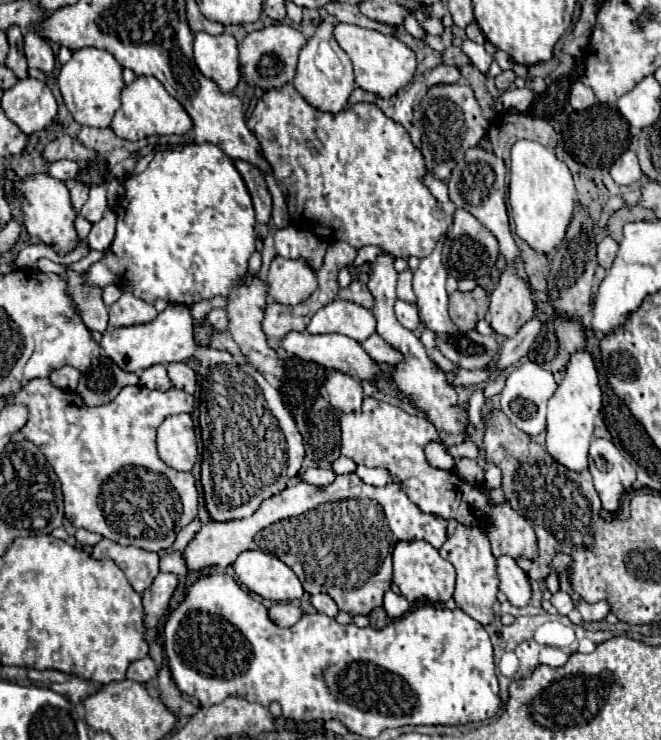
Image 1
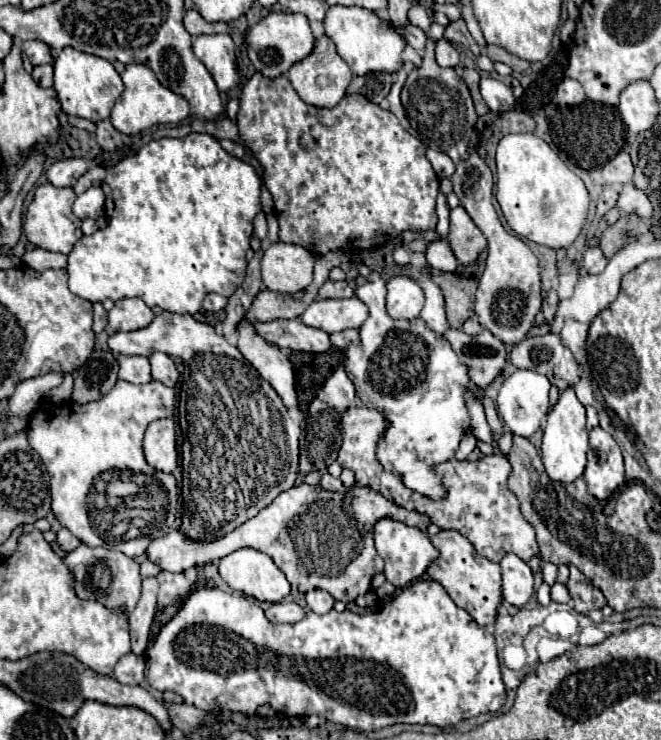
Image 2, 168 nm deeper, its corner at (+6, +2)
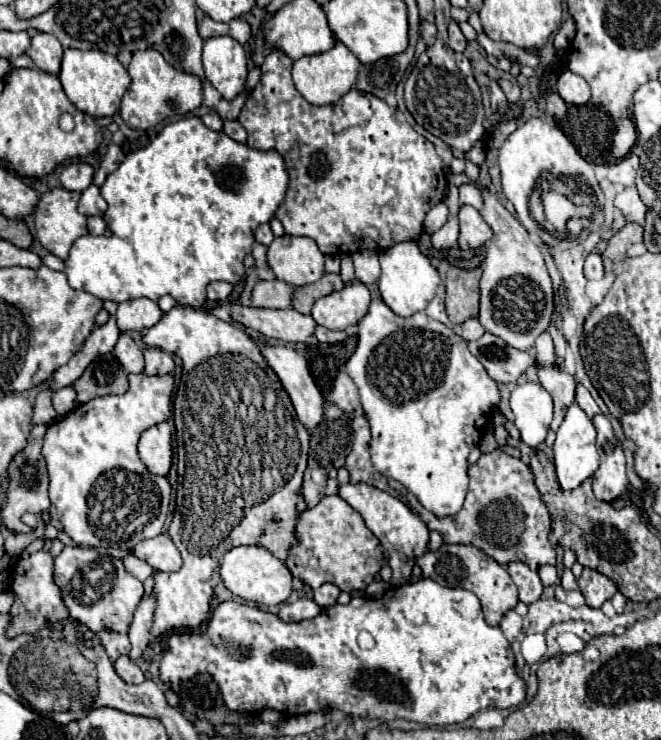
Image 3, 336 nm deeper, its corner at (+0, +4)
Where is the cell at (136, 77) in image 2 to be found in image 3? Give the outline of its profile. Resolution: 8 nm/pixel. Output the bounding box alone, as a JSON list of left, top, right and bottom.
[121,49,203,129]

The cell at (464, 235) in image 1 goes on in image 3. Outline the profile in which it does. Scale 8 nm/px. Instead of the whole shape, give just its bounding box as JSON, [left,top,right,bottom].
[459,205,493,249]

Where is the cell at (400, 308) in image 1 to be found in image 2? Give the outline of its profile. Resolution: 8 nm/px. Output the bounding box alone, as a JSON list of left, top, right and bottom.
[387,275,425,319]

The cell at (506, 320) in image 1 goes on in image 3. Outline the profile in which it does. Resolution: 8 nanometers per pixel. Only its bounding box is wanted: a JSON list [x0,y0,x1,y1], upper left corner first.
[451,173,553,351]

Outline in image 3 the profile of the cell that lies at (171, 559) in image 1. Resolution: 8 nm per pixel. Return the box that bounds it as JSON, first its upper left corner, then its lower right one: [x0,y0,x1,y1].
[123,555,155,581]

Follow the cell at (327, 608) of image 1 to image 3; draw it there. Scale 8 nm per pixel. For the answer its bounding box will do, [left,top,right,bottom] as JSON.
[315,583,339,609]

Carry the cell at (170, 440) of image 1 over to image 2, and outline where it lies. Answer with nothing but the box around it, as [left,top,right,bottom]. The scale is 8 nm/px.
[143,419,177,473]

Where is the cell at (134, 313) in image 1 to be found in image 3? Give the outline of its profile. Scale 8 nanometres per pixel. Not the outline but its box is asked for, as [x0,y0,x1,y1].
[115,297,163,333]

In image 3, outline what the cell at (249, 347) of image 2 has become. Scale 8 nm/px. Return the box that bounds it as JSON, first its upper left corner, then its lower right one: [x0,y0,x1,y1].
[259,345,323,431]

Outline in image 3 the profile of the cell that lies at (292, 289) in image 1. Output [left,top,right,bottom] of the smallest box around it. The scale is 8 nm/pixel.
[267,237,325,287]

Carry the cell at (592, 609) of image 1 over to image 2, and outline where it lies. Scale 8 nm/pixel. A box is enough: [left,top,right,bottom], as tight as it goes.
[567,565,607,613]

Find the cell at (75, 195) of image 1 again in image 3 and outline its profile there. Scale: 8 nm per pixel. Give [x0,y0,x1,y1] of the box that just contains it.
[93,145,125,187]

